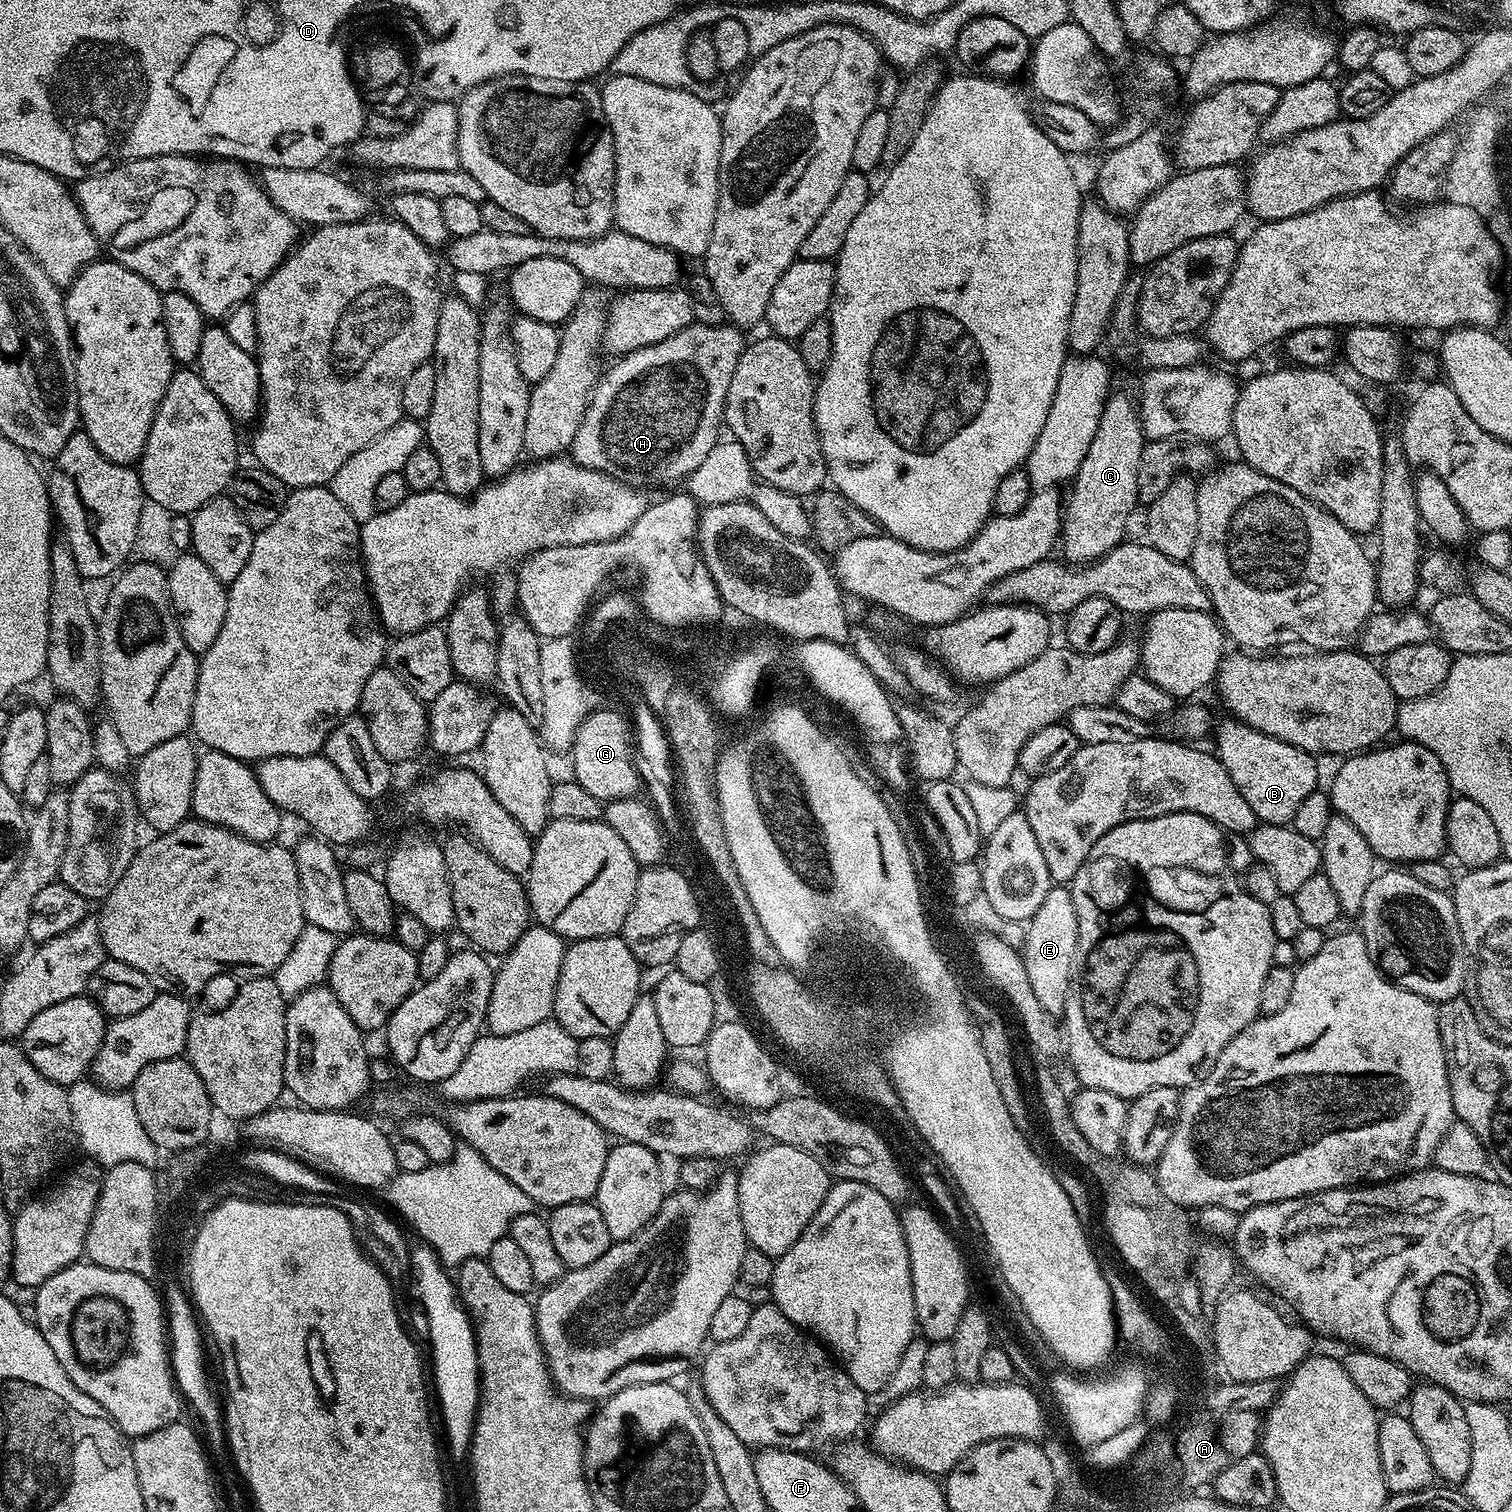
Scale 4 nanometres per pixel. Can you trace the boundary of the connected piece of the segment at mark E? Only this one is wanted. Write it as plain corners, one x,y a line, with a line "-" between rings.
1053,886
1046,894
1042,906
1027,921
1022,955
1026,974
1030,974
1030,986
1050,1015
1059,1017
1066,1006
1068,991
1072,985
1076,967
1076,947
1078,946
1078,914
1074,910
1074,898
1064,886

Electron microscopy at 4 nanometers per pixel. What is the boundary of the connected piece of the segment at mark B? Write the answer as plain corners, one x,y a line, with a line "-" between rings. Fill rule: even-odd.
1227,718
1215,725
1214,737
1216,736
1215,755
1219,756
1222,766
1226,766
1226,774
1238,786
1238,794
1246,798
1250,810
1254,810
1257,821
1262,824
1286,824
1291,825
1298,806
1312,792
1317,791
1320,780
1320,768
1316,765
1317,757
1311,752
1302,750
1298,746
1290,746
1278,738
1270,738
1250,726
1240,723
1235,718

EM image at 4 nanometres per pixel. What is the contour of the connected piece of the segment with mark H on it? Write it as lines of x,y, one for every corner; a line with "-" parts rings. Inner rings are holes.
693,322
690,326
686,326
686,330
674,334
670,338
662,338
662,342
654,342
654,346
639,348
619,357
615,361
616,365
609,372
607,369
601,375
600,381
596,383
596,389
592,392
586,414
578,426
578,434
574,434
574,442
570,449
571,459
590,470
605,472
614,478
625,480
628,484
637,486
648,486
644,484
676,484
679,480
681,483
691,472
698,470
698,466
706,458
706,454
710,454
710,450
714,450
714,446
721,439
720,428
722,432
726,394
730,390
730,378
734,378
734,370
738,366
738,358
744,353
746,347
744,336
745,333
741,329
728,322
718,326
706,326
705,324

